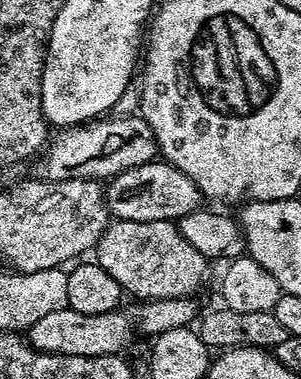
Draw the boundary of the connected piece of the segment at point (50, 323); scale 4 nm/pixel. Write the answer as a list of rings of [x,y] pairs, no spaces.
[[[192,298],[182,300],[145,300],[137,303],[132,316],[125,310],[106,314],[78,314],[78,310],[66,307],[43,316],[27,329],[26,339],[37,352],[57,352],[63,356],[115,356],[123,353],[124,347],[137,328],[147,338],[154,338],[166,330],[187,328],[197,319],[197,301]]]

